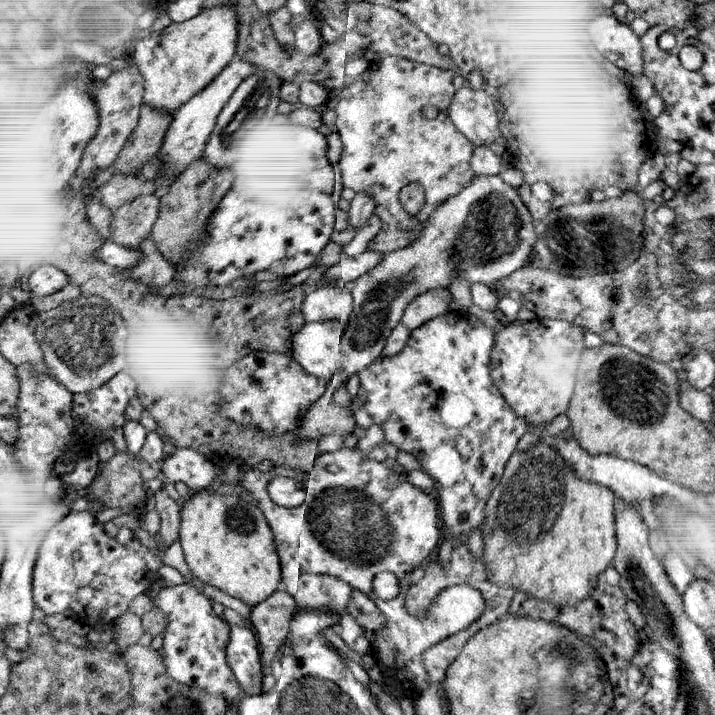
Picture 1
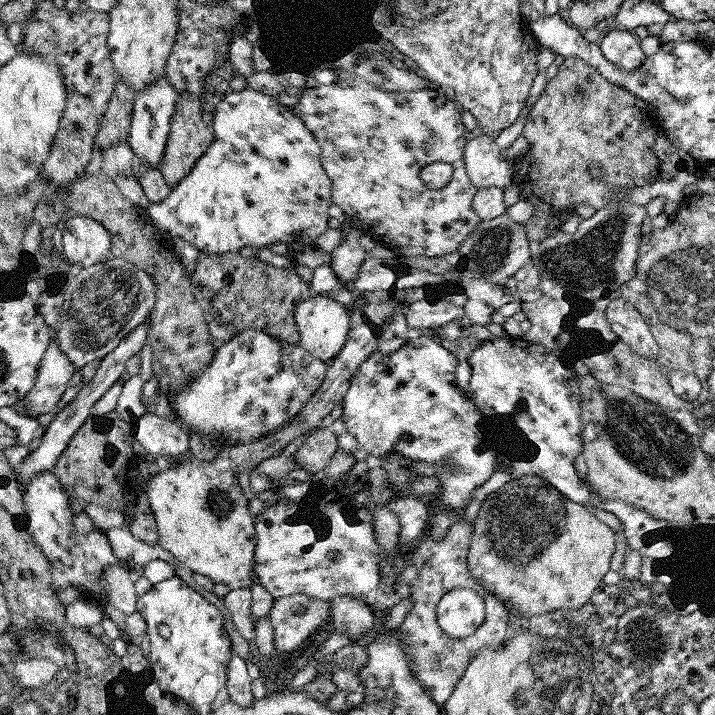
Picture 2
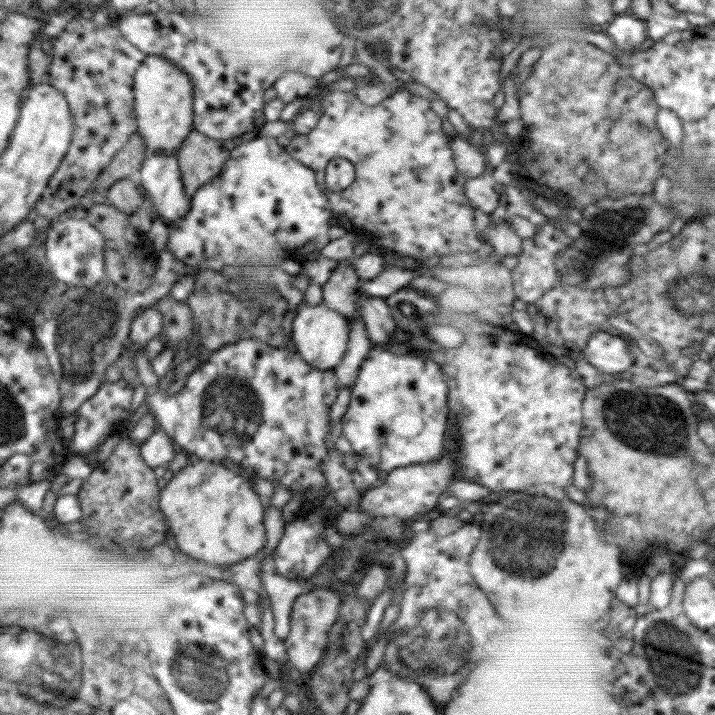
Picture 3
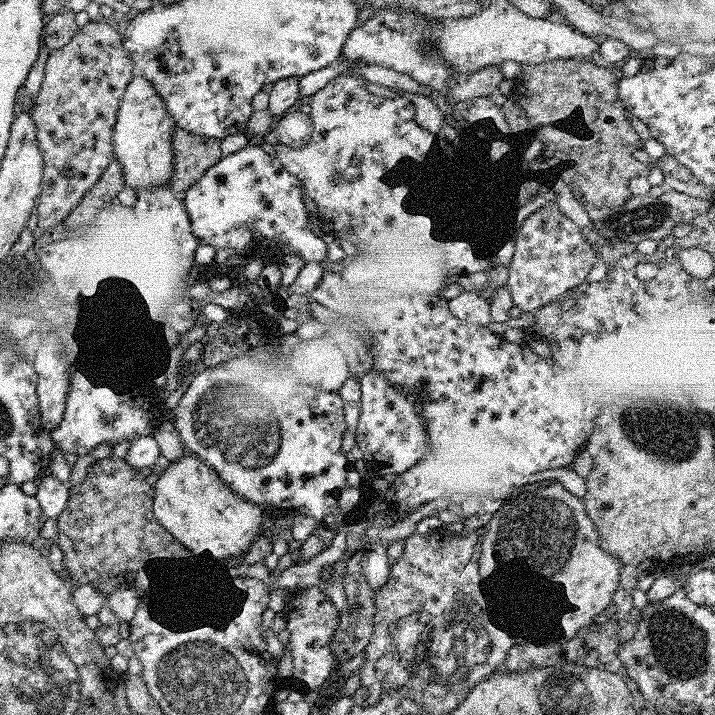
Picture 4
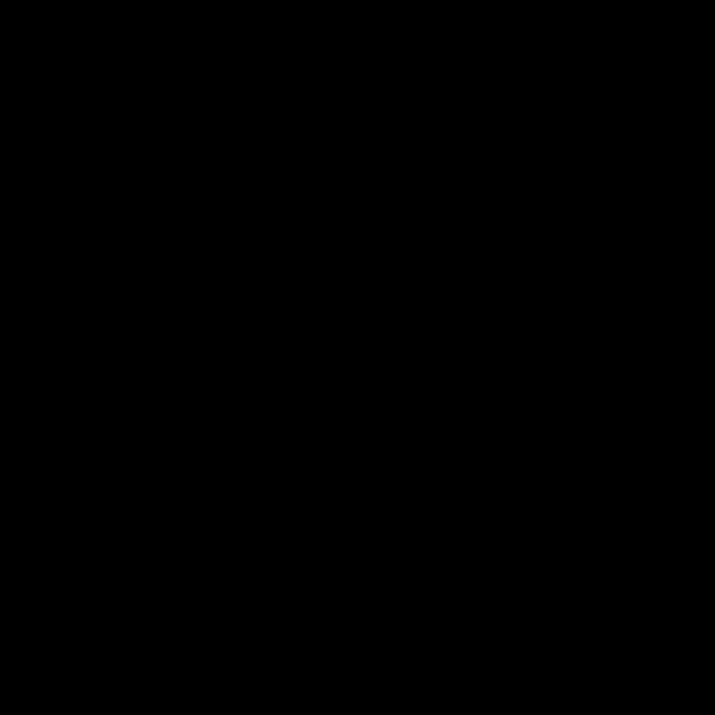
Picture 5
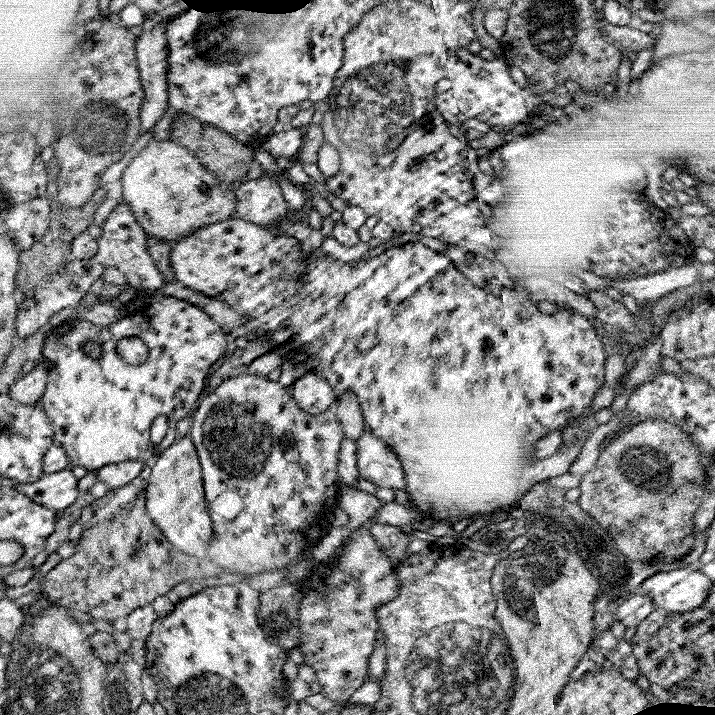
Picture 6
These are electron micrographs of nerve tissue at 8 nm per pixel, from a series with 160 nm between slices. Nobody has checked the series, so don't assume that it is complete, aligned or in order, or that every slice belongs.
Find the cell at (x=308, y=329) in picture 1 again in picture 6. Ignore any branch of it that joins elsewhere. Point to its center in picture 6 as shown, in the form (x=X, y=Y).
(x=318, y=398)

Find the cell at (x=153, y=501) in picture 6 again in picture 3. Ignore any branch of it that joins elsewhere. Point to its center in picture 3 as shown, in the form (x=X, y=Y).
(x=214, y=517)

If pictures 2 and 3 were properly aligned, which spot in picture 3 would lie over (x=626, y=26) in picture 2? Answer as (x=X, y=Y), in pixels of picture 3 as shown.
(x=635, y=16)

